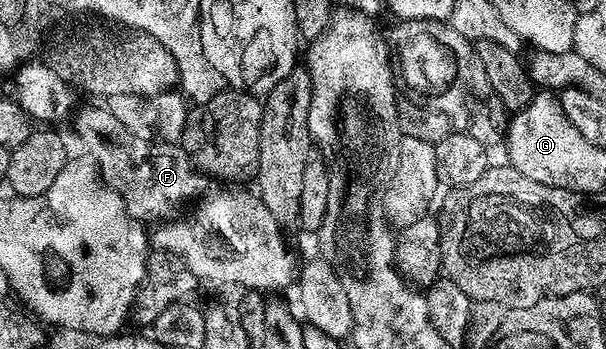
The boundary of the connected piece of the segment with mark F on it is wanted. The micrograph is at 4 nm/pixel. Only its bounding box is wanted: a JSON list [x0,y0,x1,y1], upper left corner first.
[74,106,207,221]

